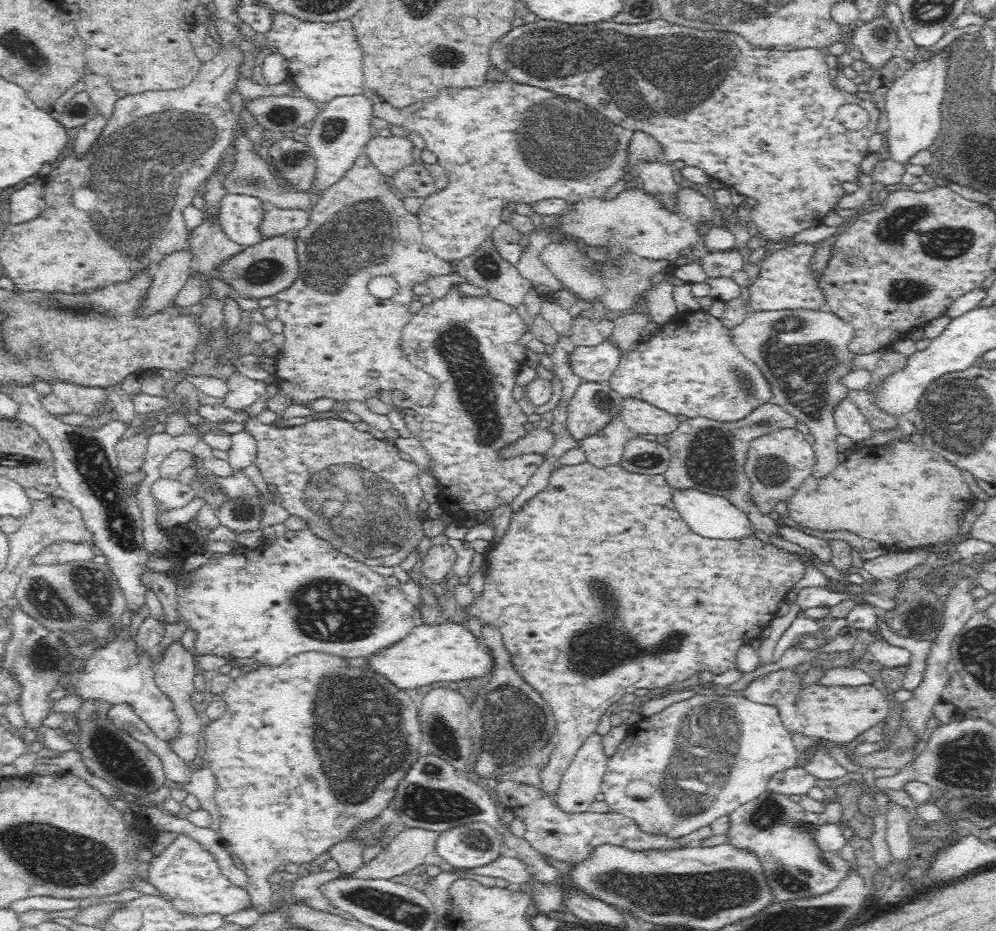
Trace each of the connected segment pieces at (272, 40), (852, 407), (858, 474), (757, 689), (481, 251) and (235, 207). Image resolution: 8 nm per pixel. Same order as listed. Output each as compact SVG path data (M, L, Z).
M276 14L271 30L265 35L267 44L286 59L286 73L303 95L322 104L334 96L364 92L363 53L350 22L308 22Z
M851 396L844 397L833 410L835 428L853 443L862 442L872 436L870 427L859 403Z
M874 440L872 446L865 447L862 452L848 452L846 458L833 467L830 476L806 476L806 482L793 488L786 503L790 519L800 528L829 532L850 530L862 538L872 538L886 548L896 546L896 550L906 551L906 548L928 548L959 534L958 514L964 511L964 494L960 492L969 489L964 482L957 466L925 446L911 441L882 444Z
M780 669L779 671L769 673L762 680L754 680L746 686L744 696L756 702L766 702L776 706L779 710L780 718L783 725L789 732L809 736L813 739L825 738L831 740L837 745L846 745L852 743L852 738L866 730L868 726L885 722L889 715L888 700L885 692L876 688L872 683L861 686L827 686L819 683L818 680L813 682L805 681L804 678L797 676L794 670Z
M491 238L480 244L470 256L464 256L464 258L452 262L452 272L466 278L472 286L486 288L486 292L488 292L486 297L500 300L512 307L518 307L524 296L536 286L529 279L522 277L516 266L501 257Z
M226 193L221 200L218 219L228 238L243 246L260 242L264 236L256 224L262 218L263 205L256 197Z

